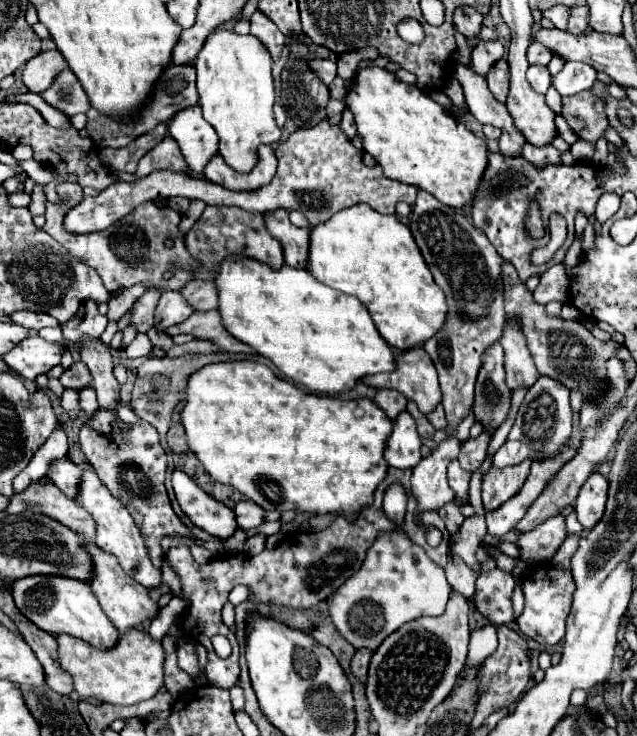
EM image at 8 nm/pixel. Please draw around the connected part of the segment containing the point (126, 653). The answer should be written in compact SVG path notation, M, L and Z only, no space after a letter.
M140 630L126 632L120 636L116 646L98 650L74 636L56 636L58 642L58 664L74 680L74 692L82 698L96 698L108 704L138 704L152 698L164 684L164 650L158 640L152 640Z

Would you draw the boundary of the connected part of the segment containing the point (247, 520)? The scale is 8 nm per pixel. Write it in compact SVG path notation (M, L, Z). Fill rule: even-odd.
M244 500L244 502L238 502L236 508L234 508L234 514L236 514L236 522L240 528L244 530L250 530L250 528L258 528L260 524L264 524L264 514L266 510L250 500Z

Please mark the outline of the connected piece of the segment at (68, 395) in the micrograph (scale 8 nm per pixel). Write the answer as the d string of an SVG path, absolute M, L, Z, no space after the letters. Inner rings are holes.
M64 390L64 394L62 394L62 408L74 418L74 416L78 414L78 410L80 410L78 392L74 392L74 390Z

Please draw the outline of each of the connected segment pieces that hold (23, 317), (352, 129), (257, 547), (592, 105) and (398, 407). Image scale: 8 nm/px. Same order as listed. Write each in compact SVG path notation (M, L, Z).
M22 310L22 312L14 312L12 314L12 320L24 328L34 328L34 330L40 330L44 326L60 326L58 320L54 320L54 316L46 314L46 312L28 312L28 310Z
M348 108L342 112L340 128L342 128L342 132L344 132L350 140L354 140L354 136L356 136L356 124L354 124L354 118L352 118L352 114L350 114Z
M254 534L254 536L250 536L250 538L246 540L244 552L250 554L250 556L254 556L254 554L258 554L258 552L264 550L264 542L266 542L266 536L264 536L264 534Z
M590 89L562 97L562 116L578 134L578 138L588 142L596 142L600 136L604 136L604 130L608 128L604 110L606 100L594 96Z
M380 388L376 392L376 398L374 402L386 412L386 416L390 420L394 420L402 410L406 410L406 396L402 396L400 392L394 392L394 390L388 390L388 388Z

